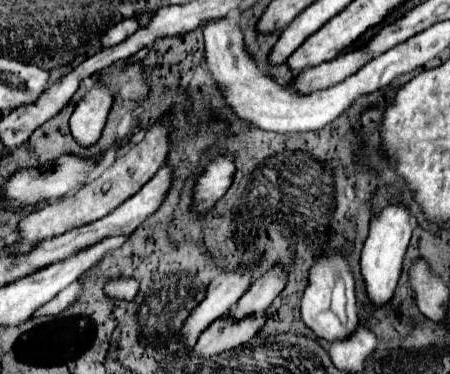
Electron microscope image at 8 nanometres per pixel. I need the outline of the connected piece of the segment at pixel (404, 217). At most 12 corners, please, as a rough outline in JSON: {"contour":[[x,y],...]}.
{"contour":[[402,204],[372,218],[362,248],[368,304],[394,294],[412,236]]}

